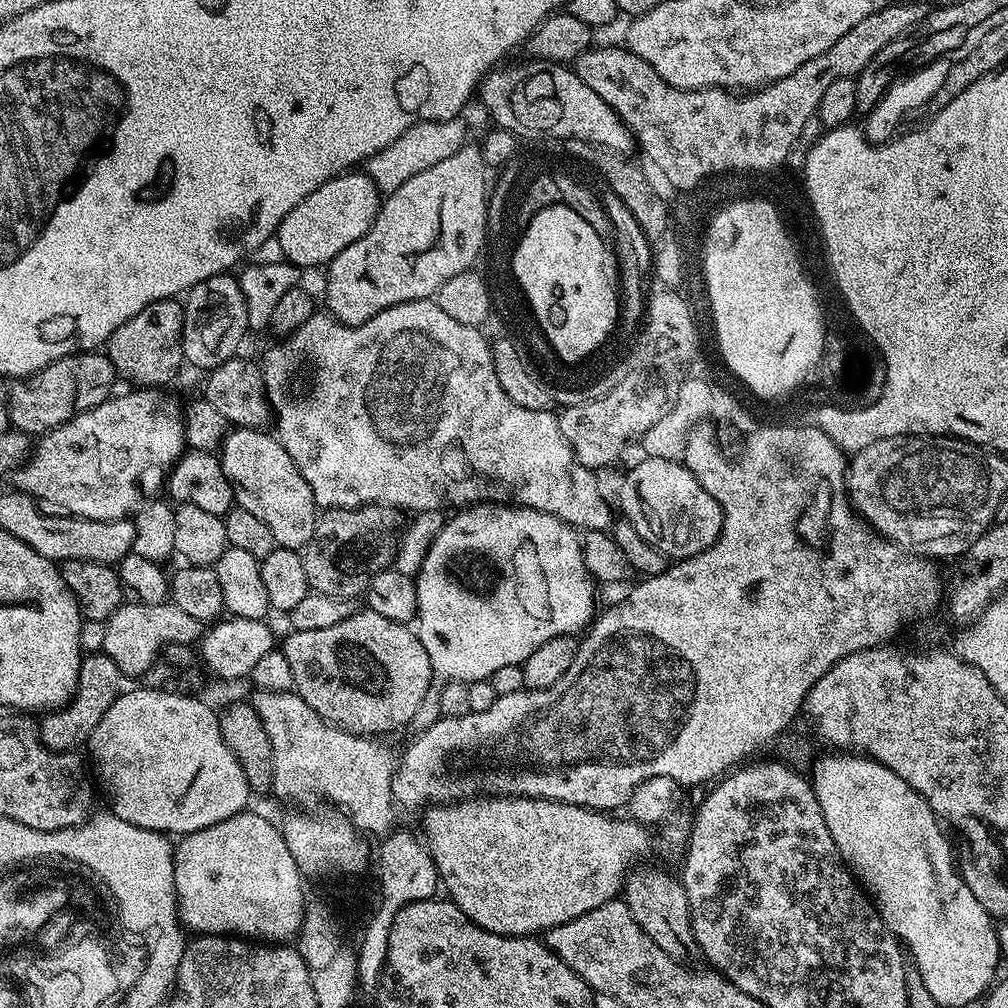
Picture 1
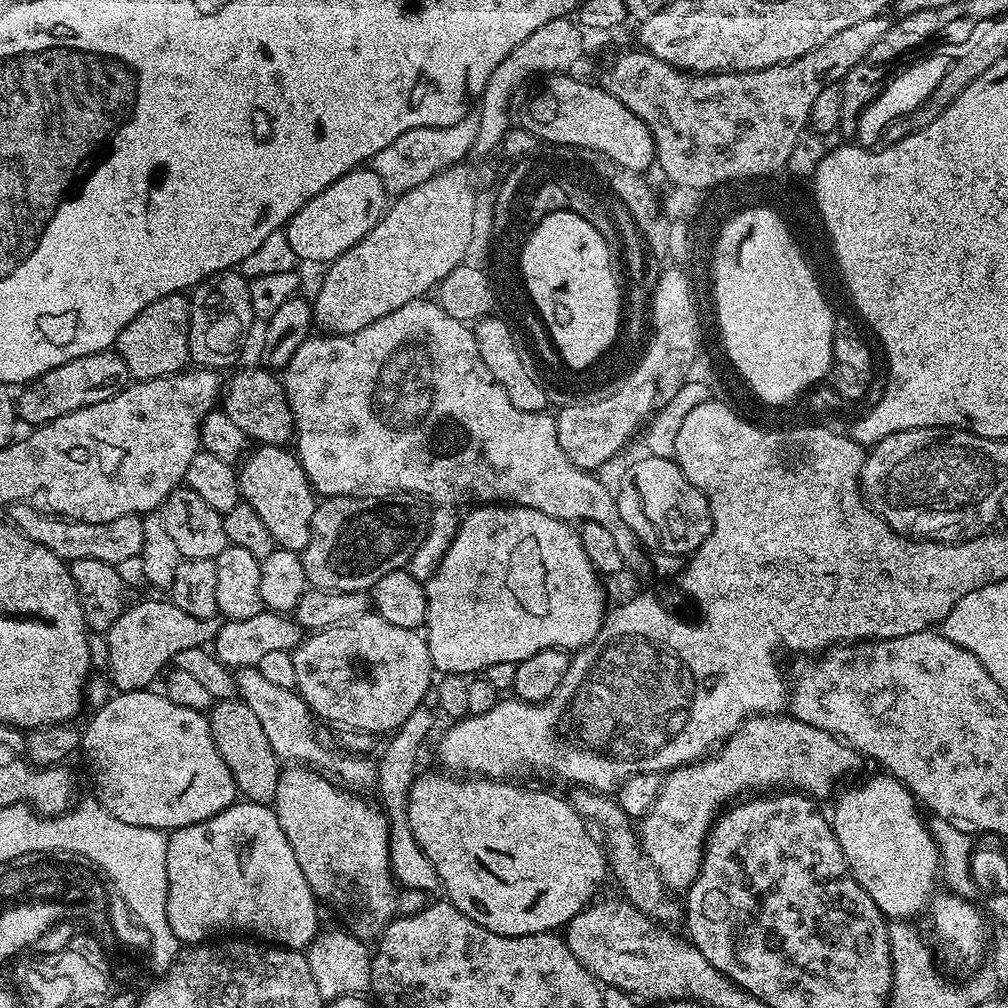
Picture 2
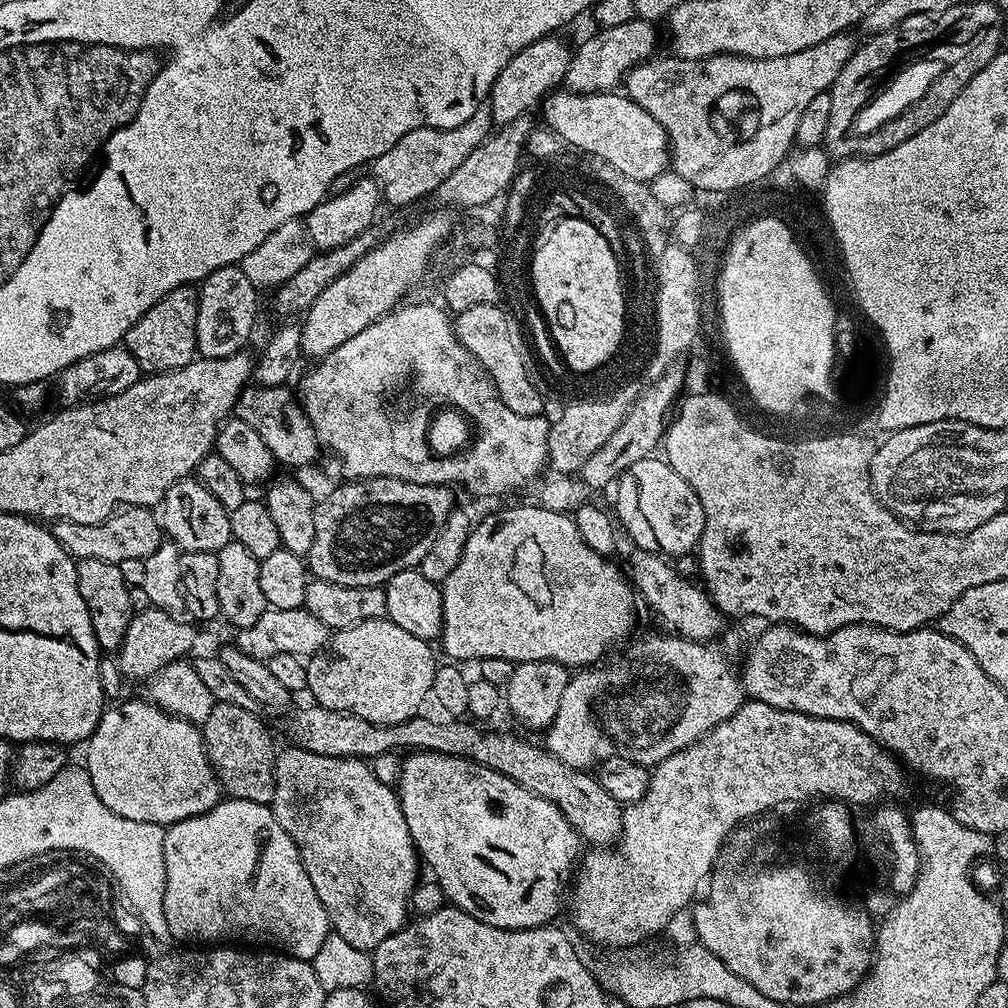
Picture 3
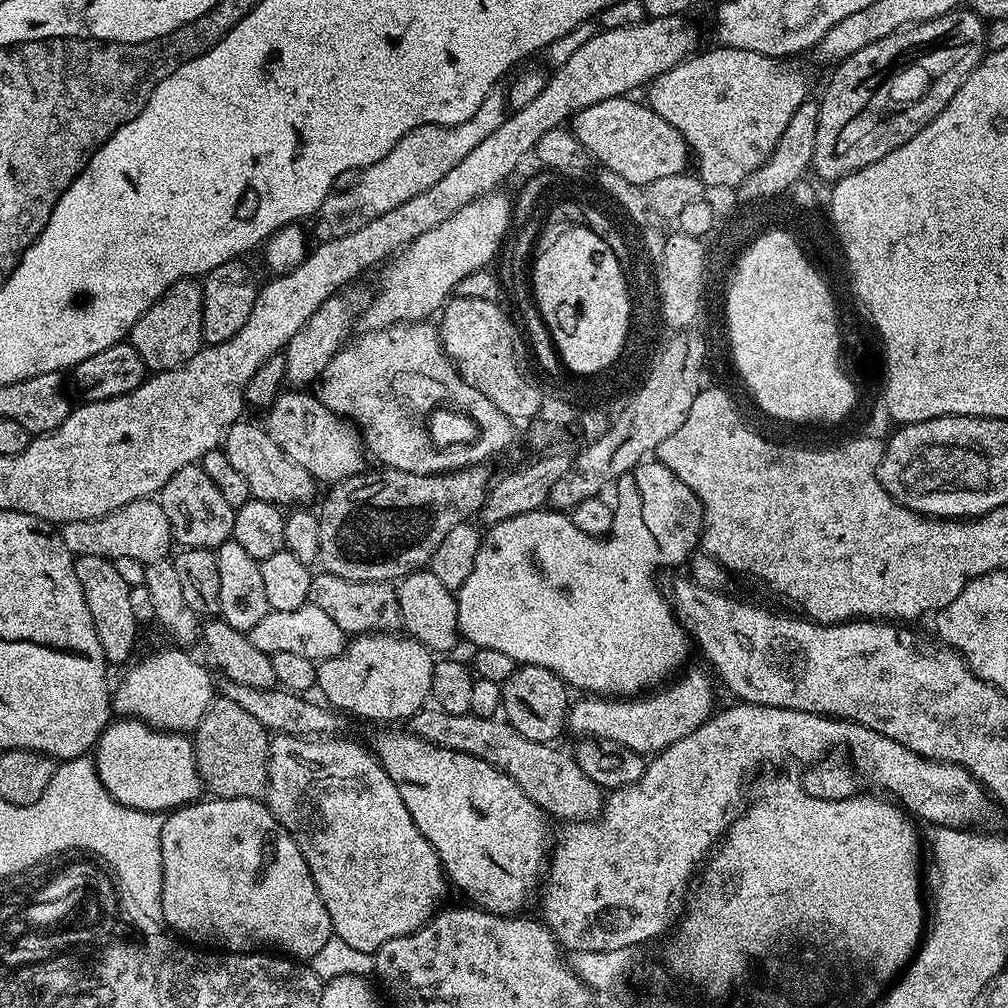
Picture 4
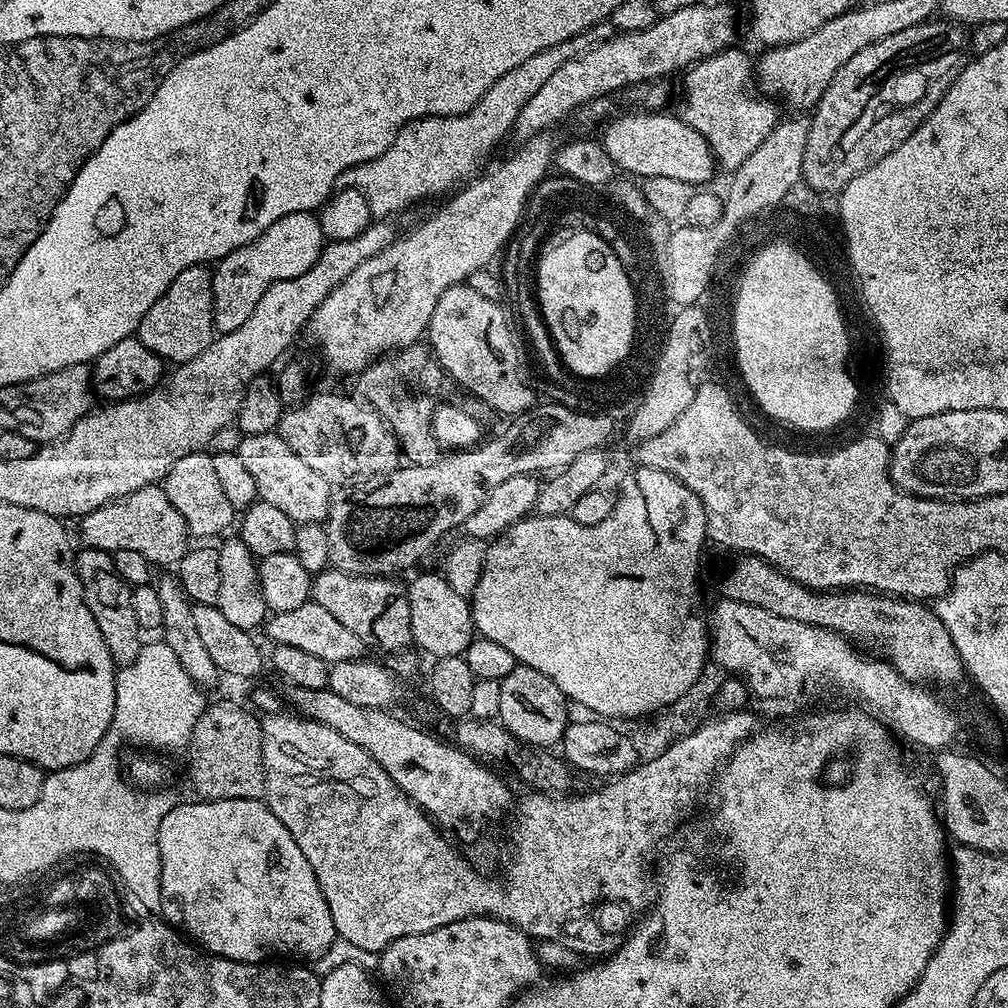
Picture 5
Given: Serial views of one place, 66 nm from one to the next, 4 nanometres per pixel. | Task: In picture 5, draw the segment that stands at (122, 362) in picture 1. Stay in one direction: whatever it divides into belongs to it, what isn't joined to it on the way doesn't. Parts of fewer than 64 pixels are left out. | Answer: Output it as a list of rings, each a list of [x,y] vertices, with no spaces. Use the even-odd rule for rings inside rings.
[[[195,264],[182,270],[182,274],[170,282],[166,294],[162,294],[162,298],[158,298],[158,302],[146,310],[135,335],[142,346],[146,346],[146,350],[158,354],[161,360],[175,366],[190,362],[190,358],[198,358],[198,354],[210,346],[214,339],[213,322],[212,274],[207,267]]]

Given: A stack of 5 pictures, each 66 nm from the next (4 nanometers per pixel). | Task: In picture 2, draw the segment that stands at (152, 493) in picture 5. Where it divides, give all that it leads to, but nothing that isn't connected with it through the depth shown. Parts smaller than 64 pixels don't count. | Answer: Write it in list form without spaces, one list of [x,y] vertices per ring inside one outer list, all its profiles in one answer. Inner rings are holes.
[[[14,504],[7,509],[7,519],[19,528],[22,534],[26,534],[32,540],[42,546],[46,546],[54,554],[58,554],[65,562],[71,562],[78,558],[98,558],[98,562],[107,564],[117,564],[126,558],[139,556],[144,548],[144,522],[140,516],[123,516],[114,518],[110,522],[98,522],[97,524],[87,524],[81,520],[65,520],[57,518],[47,512],[39,512],[29,504]]]

